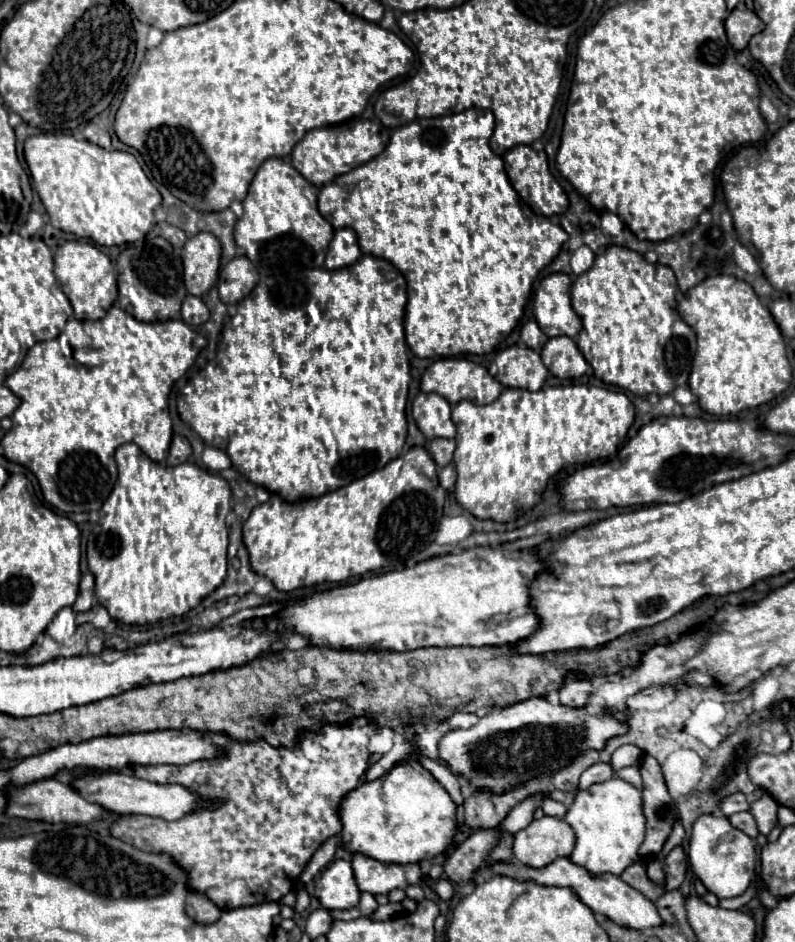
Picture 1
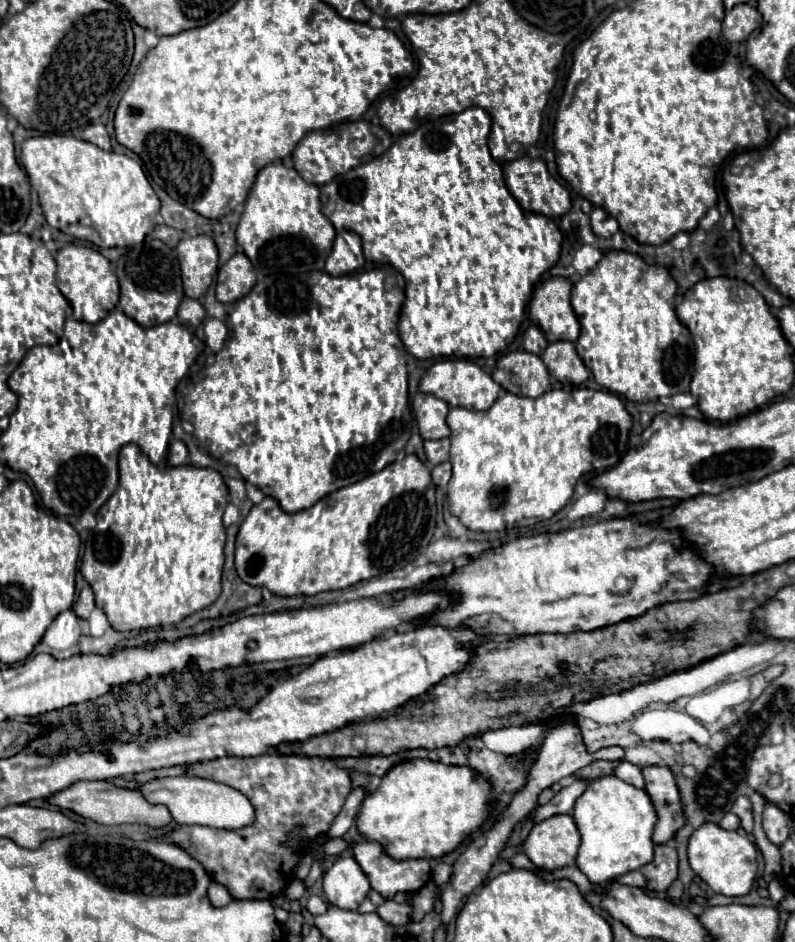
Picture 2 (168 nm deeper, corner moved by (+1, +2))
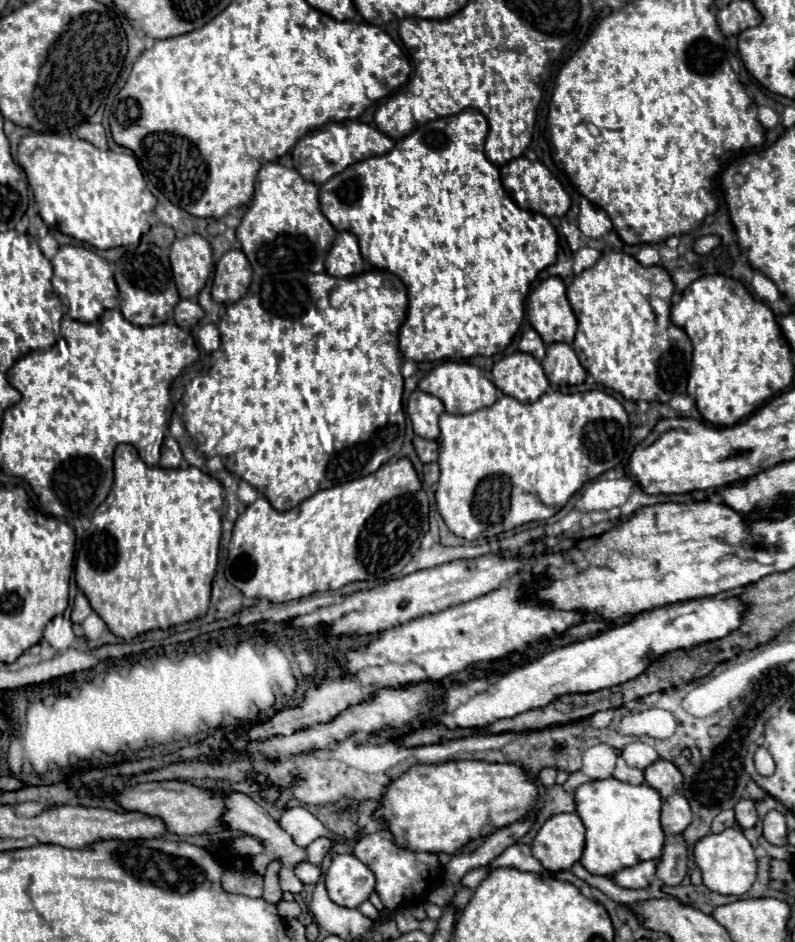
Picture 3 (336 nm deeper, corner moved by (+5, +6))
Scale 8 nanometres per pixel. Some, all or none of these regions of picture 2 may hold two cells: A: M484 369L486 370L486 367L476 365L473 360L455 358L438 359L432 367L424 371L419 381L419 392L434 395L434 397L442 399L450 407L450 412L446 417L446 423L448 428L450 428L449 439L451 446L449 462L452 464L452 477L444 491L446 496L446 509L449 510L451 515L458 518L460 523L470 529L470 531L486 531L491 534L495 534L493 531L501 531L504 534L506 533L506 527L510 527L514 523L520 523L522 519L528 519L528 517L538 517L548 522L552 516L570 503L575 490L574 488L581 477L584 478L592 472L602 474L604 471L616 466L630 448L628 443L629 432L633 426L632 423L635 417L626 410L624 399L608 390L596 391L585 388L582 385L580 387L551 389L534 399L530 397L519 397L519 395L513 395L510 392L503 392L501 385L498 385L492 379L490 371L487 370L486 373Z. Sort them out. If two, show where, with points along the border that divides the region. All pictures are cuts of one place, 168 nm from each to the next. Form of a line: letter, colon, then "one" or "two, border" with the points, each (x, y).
A: two, border (503, 392), (485, 411), (474, 410), (464, 406), (450, 408)

